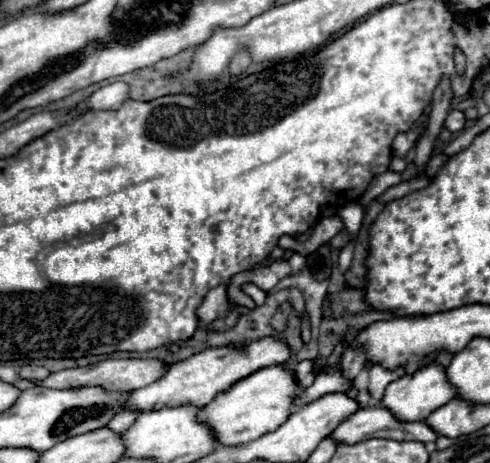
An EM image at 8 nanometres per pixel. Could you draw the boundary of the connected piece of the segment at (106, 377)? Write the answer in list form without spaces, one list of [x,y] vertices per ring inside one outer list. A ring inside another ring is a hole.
[[[128,358],[128,360],[104,360],[86,368],[72,368],[72,370],[60,370],[50,374],[46,380],[42,380],[42,386],[46,388],[56,388],[56,390],[64,390],[64,388],[84,388],[84,386],[96,386],[100,384],[100,388],[116,388],[116,392],[130,392],[130,390],[138,390],[146,384],[152,384],[154,380],[162,378],[166,372],[166,364],[158,362],[158,360],[142,360],[142,358]]]

